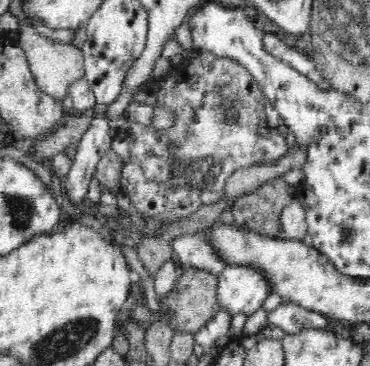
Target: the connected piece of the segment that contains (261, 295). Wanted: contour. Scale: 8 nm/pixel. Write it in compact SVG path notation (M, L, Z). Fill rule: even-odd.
M227 264L218 278L219 304L231 315L252 314L263 307L265 299L273 293L271 278L251 264Z

